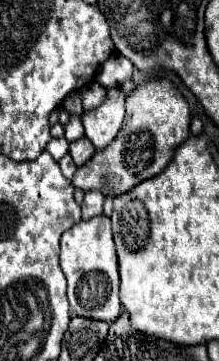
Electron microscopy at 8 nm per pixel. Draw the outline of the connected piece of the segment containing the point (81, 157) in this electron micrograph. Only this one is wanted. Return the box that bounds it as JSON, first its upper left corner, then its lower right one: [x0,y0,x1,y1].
[69,136,95,168]

